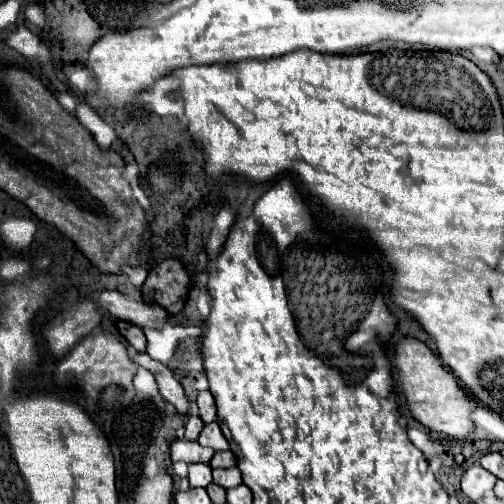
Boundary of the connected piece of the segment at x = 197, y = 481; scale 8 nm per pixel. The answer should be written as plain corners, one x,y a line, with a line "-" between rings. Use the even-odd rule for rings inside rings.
190,464
188,480
192,488
206,488
212,482
212,468
208,464

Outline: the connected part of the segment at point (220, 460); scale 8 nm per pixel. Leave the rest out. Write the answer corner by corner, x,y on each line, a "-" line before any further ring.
230,450
228,452
216,452
210,466
212,468
232,468
232,466
236,466
236,458

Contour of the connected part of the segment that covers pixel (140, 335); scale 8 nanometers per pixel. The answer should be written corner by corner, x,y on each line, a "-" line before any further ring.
122,324
120,326
120,334
126,338
126,342
130,344
130,346
134,346
138,352
144,352
146,350
146,336
144,336
144,332
138,328
138,326
134,326
134,324

